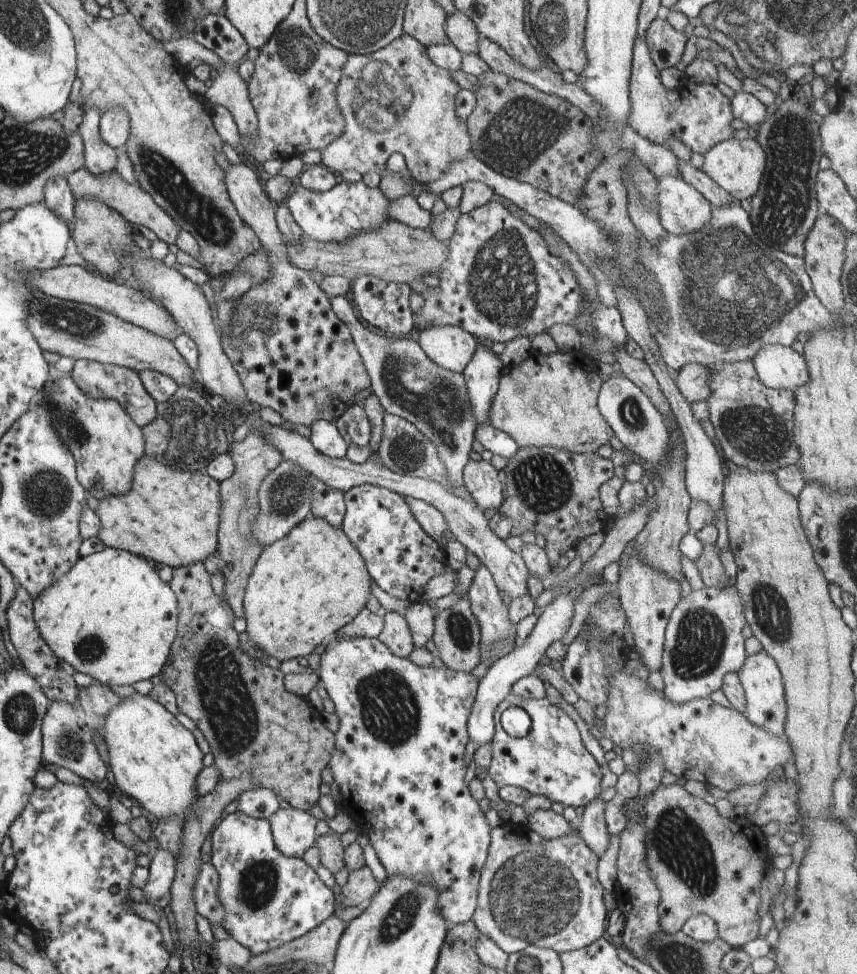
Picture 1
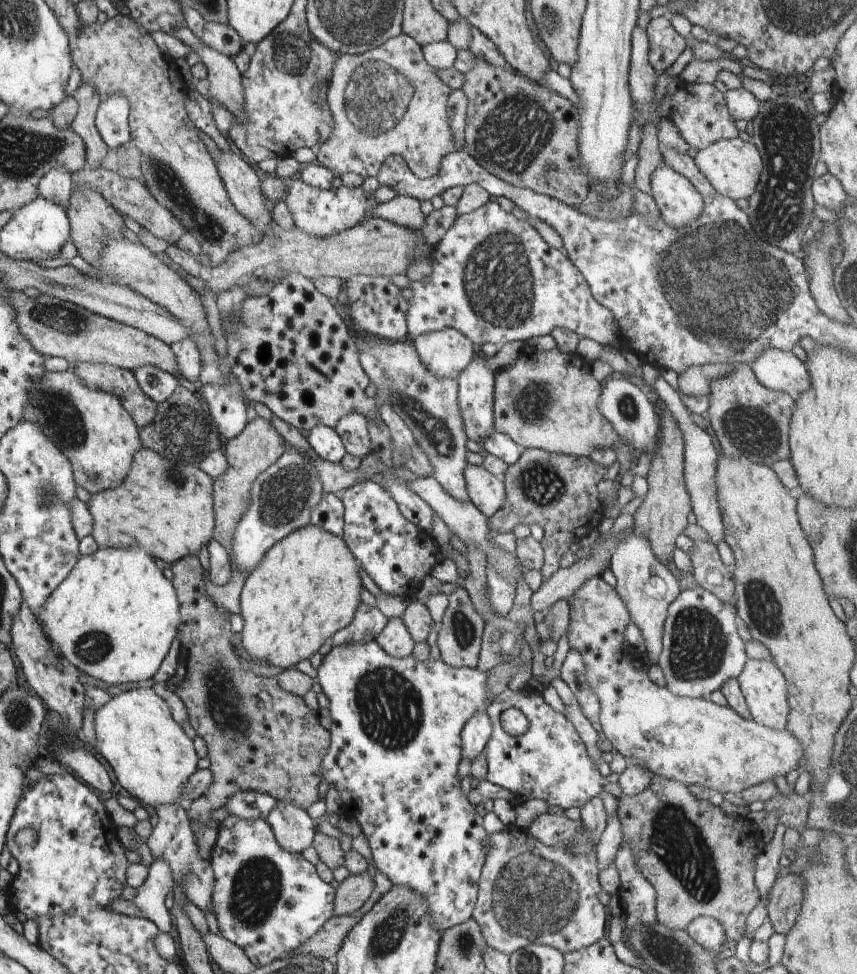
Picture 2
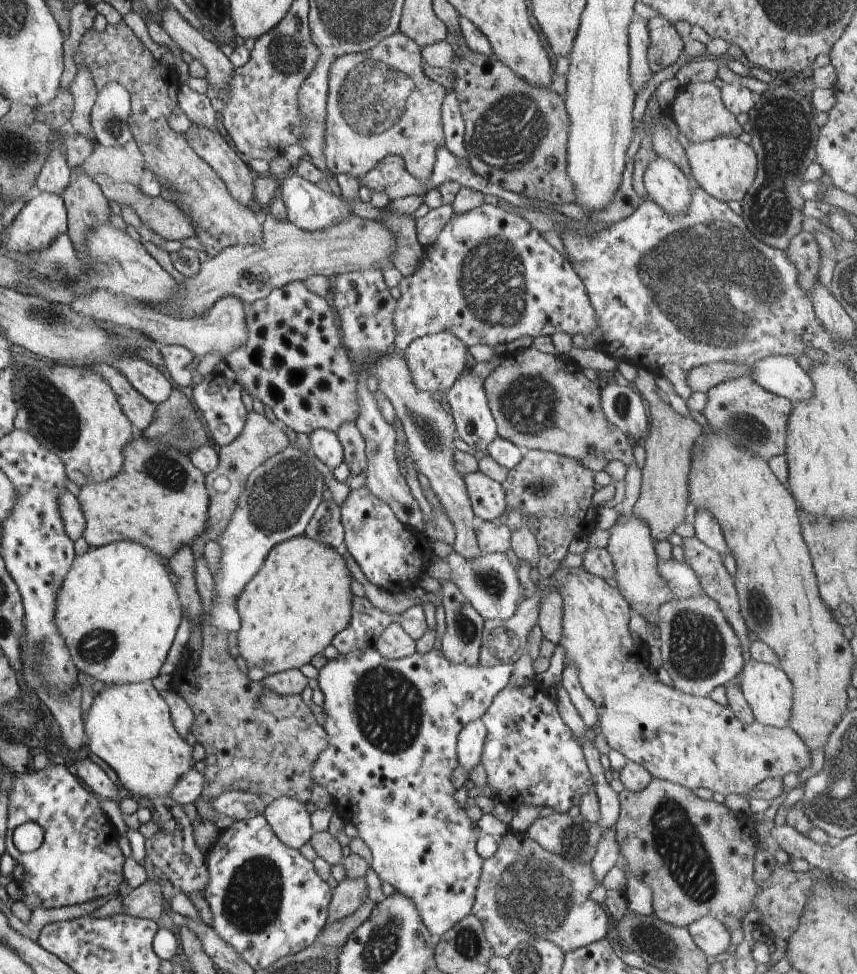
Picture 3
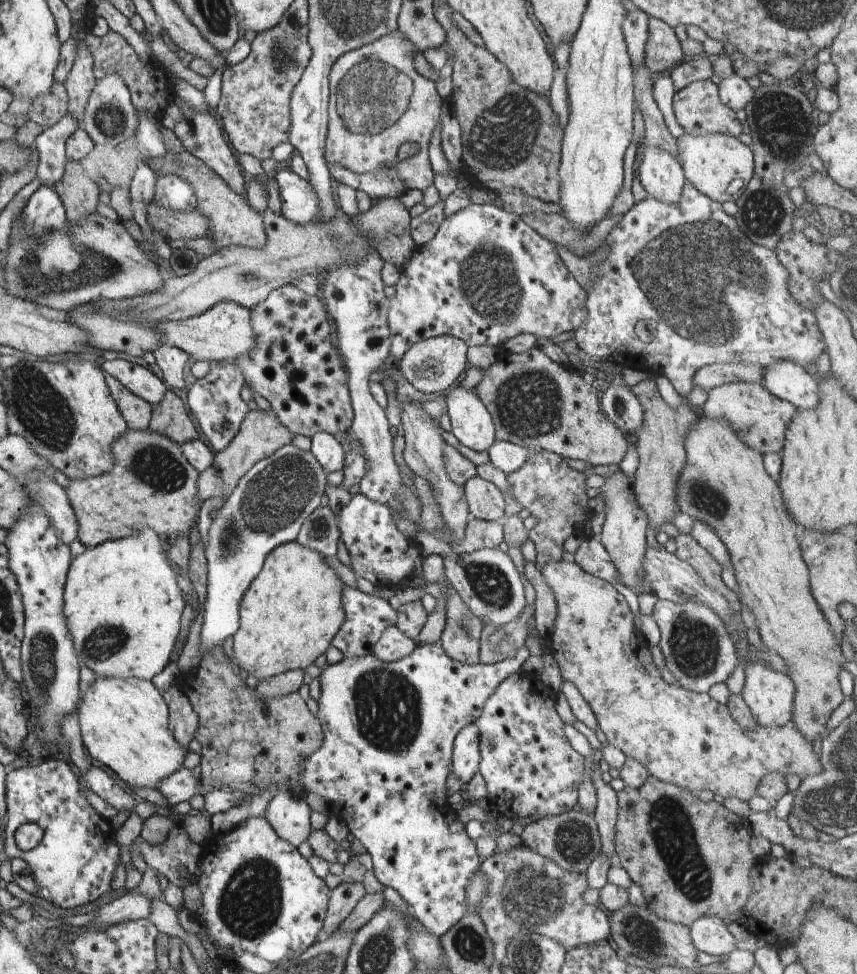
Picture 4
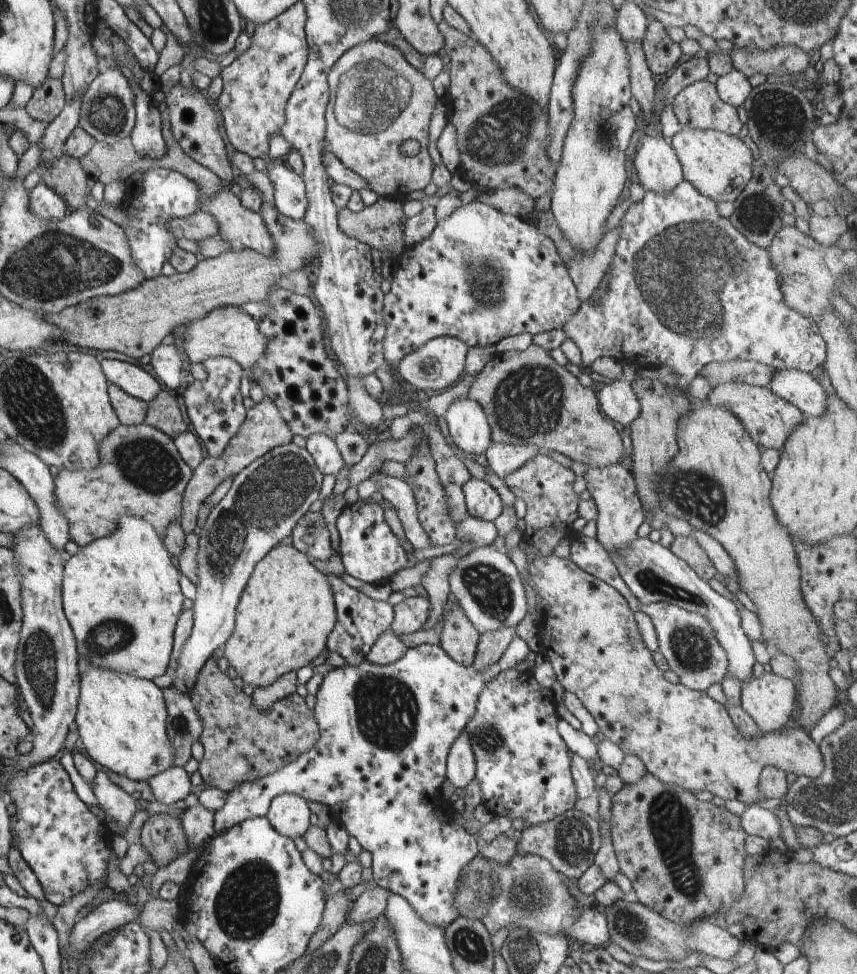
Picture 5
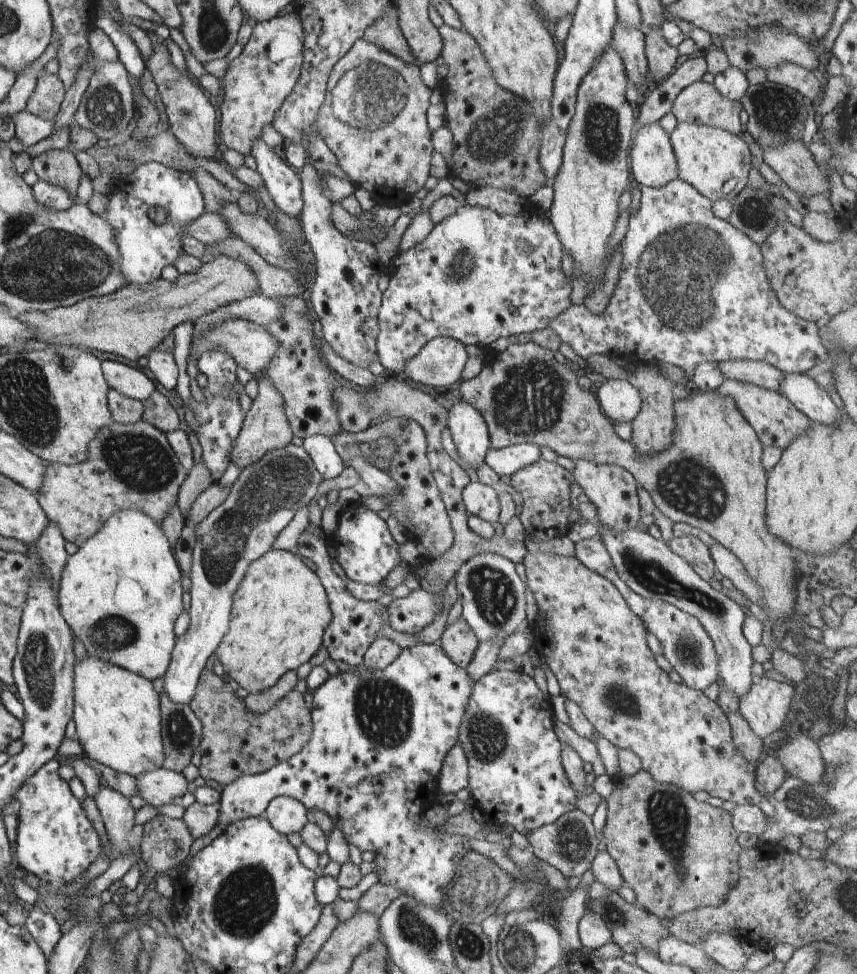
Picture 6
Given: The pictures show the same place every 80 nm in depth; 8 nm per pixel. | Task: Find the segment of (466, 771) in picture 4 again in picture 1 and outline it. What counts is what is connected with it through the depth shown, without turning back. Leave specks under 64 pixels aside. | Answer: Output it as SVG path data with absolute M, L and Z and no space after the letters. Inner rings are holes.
M578 586L570 590L570 594L560 594L554 598L543 611L537 612L538 622L523 643L519 642L511 650L498 658L489 668L486 675L480 679L478 694L472 706L472 712L467 721L468 740L475 745L482 746L493 740L495 734L494 712L498 704L511 694L512 686L523 677L532 675L536 672L537 665L546 655L548 646L555 641L561 641L568 628L570 628L572 616L574 614L574 602L576 598L585 590L585 586Z

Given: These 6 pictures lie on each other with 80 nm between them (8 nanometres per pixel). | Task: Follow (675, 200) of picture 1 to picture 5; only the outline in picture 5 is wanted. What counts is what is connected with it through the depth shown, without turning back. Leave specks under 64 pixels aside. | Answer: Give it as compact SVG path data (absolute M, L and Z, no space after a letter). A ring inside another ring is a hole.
M646 133L635 150L639 186L659 195L669 195L682 181L683 168L675 150L662 134Z

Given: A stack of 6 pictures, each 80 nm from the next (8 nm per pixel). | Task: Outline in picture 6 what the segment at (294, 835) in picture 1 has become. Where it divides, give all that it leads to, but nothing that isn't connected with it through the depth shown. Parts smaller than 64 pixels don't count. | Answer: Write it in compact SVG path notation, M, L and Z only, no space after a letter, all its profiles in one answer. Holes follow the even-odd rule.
M279 796L273 798L264 811L266 820L283 835L298 833L306 826L308 809L296 798Z

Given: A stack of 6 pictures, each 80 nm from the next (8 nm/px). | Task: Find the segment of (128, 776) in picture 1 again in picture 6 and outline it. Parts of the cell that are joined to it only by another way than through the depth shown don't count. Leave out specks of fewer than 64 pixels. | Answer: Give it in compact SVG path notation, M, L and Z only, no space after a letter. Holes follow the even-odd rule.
M92 658L75 664L74 722L76 738L82 745L84 755L115 771L133 777L160 769L166 760L163 743L163 717L161 695L154 689L152 681L128 669Z

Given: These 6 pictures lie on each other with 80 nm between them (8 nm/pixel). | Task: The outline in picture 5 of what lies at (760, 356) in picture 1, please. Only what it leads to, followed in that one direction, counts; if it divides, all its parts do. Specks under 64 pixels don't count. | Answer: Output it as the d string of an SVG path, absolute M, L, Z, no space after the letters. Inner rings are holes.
M795 368L773 370L769 389L792 403L803 415L825 414L827 394L811 373Z

